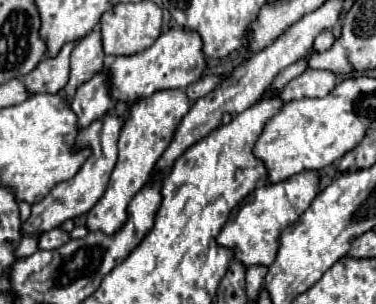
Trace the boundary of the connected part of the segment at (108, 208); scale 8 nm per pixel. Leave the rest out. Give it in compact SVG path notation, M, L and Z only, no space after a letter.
M160 90L148 98L142 98L130 108L128 120L118 140L118 162L112 170L110 184L104 196L86 216L84 226L90 232L104 232L106 236L110 236L124 226L124 222L128 220L126 208L132 196L150 180L154 164L160 160L162 152L170 146L170 140L174 138L174 132L178 130L178 124L182 122L182 116L186 116L188 110L190 110L190 100L184 94L184 90Z

